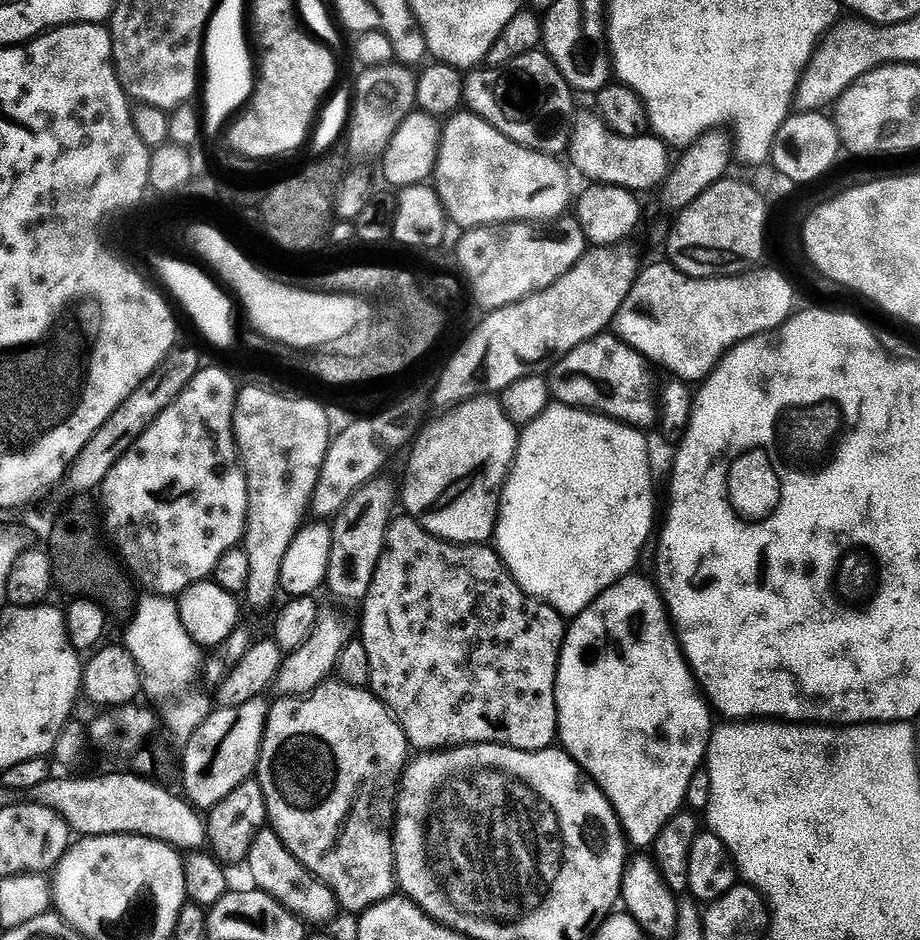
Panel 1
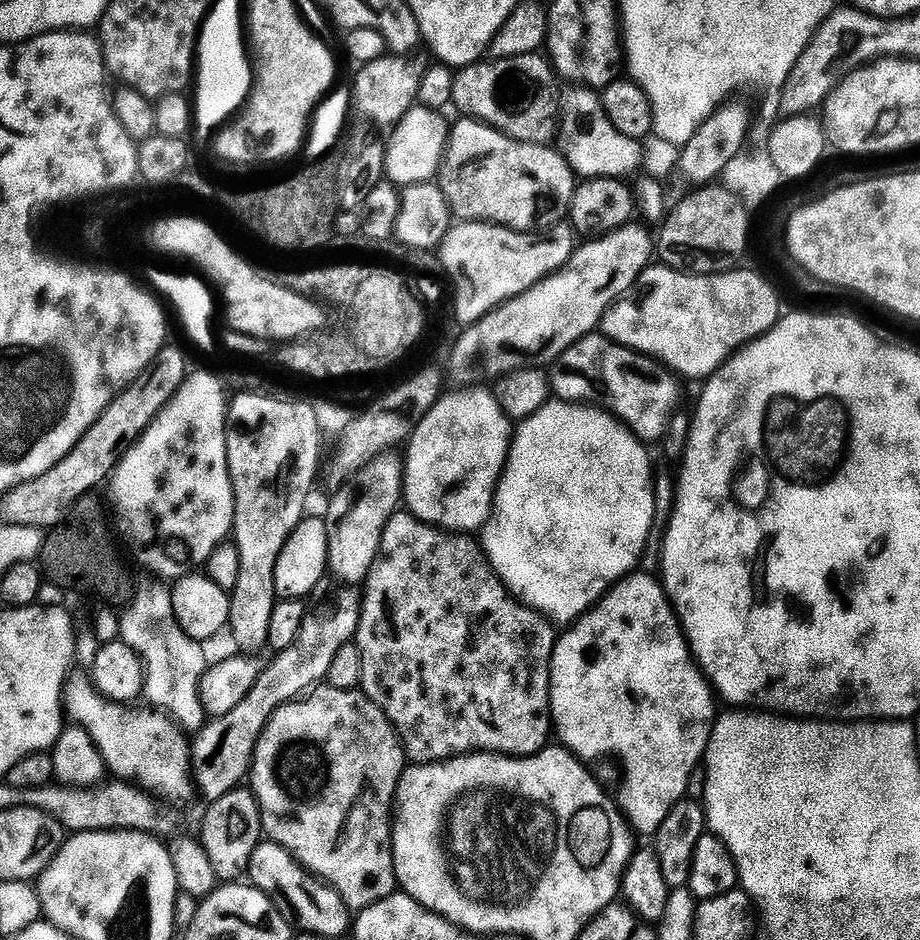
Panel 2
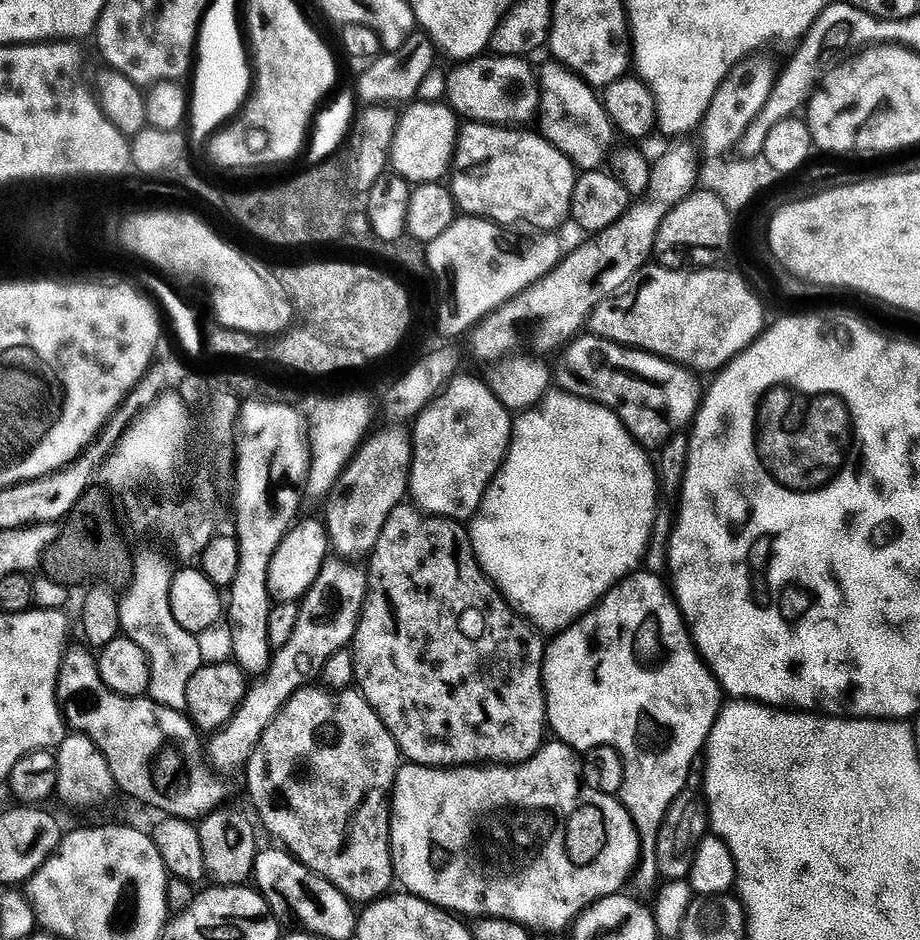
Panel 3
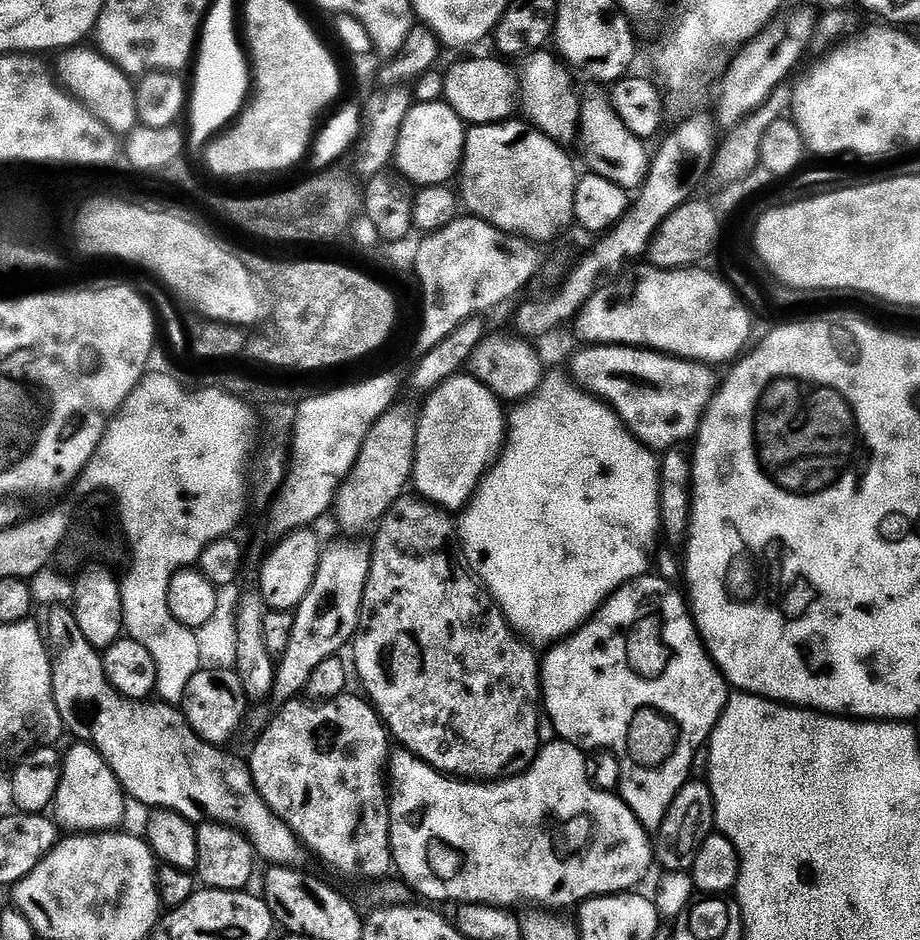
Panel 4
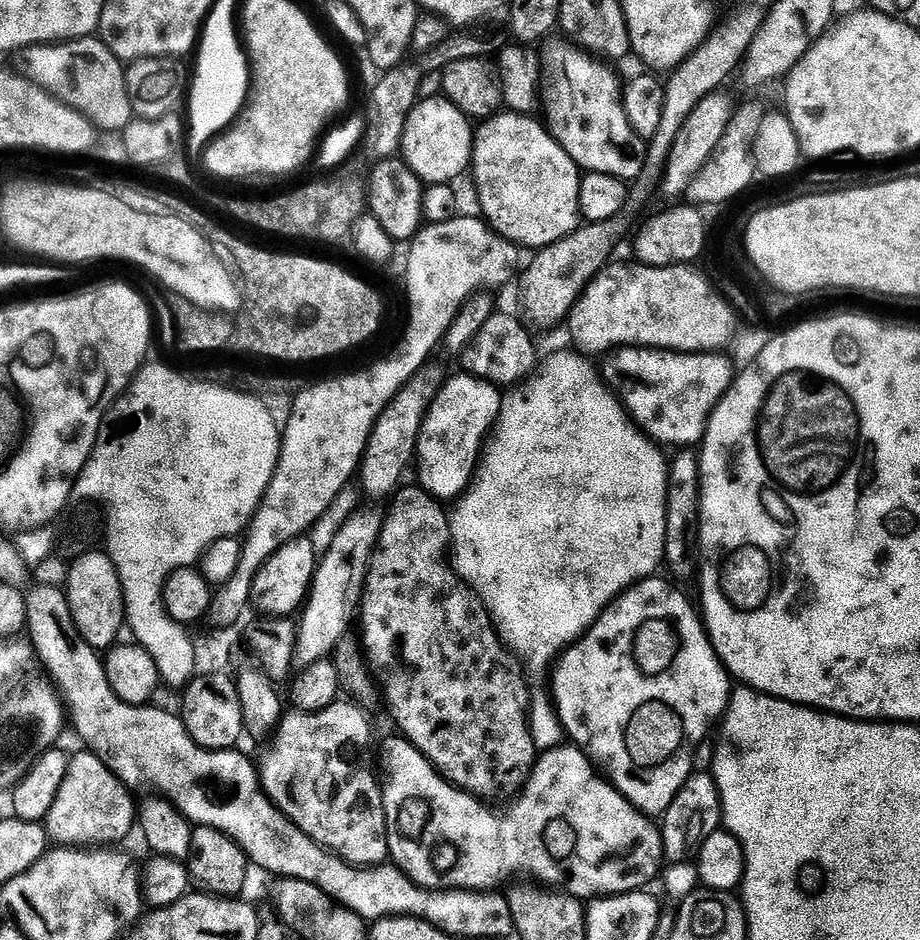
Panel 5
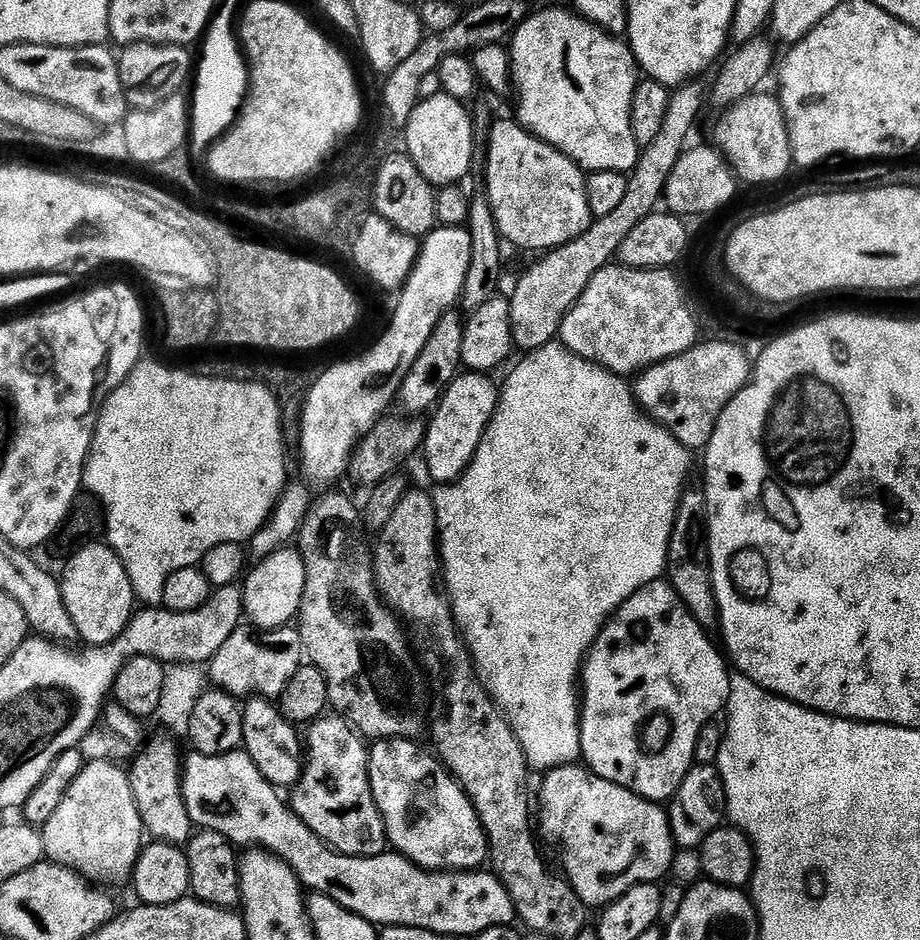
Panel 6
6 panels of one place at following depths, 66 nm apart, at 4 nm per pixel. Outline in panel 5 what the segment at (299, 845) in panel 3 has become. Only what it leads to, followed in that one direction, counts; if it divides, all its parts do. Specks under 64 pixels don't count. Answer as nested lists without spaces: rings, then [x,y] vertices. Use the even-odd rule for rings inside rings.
[[[335,702],[328,708],[320,712],[306,713],[295,710],[285,711],[280,727],[274,734],[276,746],[268,753],[264,761],[259,761],[258,771],[260,773],[260,783],[267,796],[272,799],[272,803],[289,816],[299,828],[310,837],[315,844],[321,844],[329,852],[335,852],[341,860],[347,864],[357,866],[379,866],[389,859],[388,854],[388,827],[386,826],[386,810],[384,809],[384,790],[381,781],[378,779],[377,769],[374,767],[374,744],[372,748],[372,724],[368,721],[369,713],[354,702]]]

